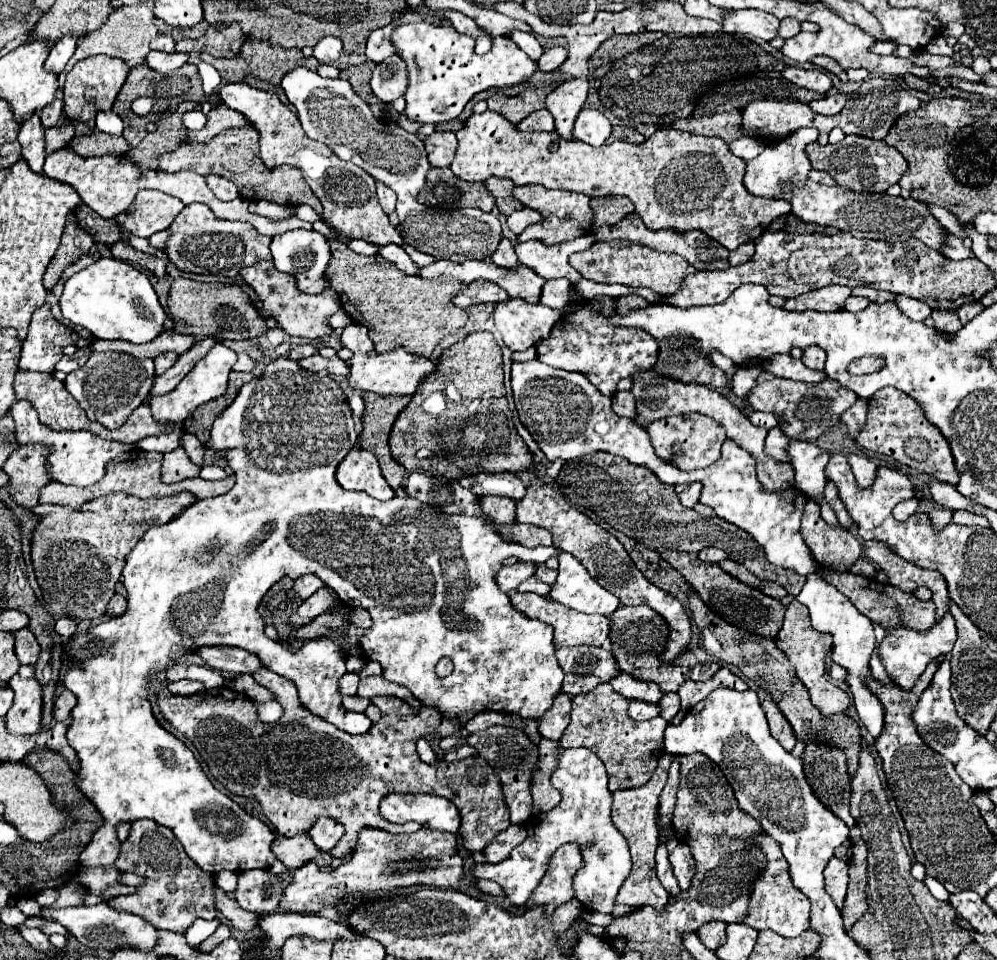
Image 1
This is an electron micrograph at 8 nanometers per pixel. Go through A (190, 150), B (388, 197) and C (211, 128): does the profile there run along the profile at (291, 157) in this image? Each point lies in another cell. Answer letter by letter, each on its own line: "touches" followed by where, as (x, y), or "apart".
A: touches (286, 164)
B: touches (379, 201)
C: touches (237, 112)

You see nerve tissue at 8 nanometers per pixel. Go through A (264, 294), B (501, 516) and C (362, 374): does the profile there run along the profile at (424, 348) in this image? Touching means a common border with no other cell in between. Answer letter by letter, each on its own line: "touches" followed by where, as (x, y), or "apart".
A: touches (338, 296)
B: apart
C: touches (388, 350)

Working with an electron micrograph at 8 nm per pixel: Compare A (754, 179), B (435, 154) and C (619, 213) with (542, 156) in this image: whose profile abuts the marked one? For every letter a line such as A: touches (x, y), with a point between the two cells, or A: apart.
A: touches (762, 196)
B: touches (456, 149)
C: touches (617, 196)

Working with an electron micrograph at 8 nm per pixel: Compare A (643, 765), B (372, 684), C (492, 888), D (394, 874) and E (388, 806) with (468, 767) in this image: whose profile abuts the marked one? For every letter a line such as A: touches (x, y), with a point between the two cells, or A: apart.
A: apart
B: touches (399, 698)
C: apart
D: touches (381, 830)
E: touches (413, 793)

